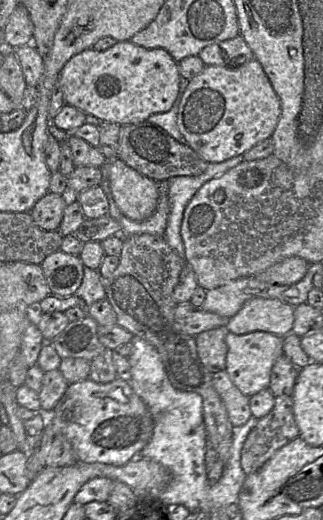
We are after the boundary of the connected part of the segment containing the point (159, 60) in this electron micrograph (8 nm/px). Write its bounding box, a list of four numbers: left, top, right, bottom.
[57,40,180,126]

